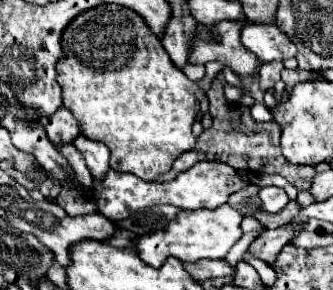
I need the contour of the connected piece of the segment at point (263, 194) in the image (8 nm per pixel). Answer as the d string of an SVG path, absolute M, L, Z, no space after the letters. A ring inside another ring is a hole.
M262 187L258 191L258 197L262 201L260 211L264 211L264 213L278 213L290 201L288 195L284 193L284 189L280 189L280 187Z

